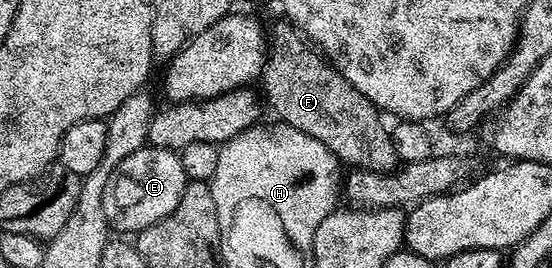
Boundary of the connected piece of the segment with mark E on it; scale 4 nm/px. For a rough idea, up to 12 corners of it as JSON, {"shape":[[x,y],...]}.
{"shape":[[179,152],[126,155],[104,192],[109,226],[166,219],[189,180]]}

